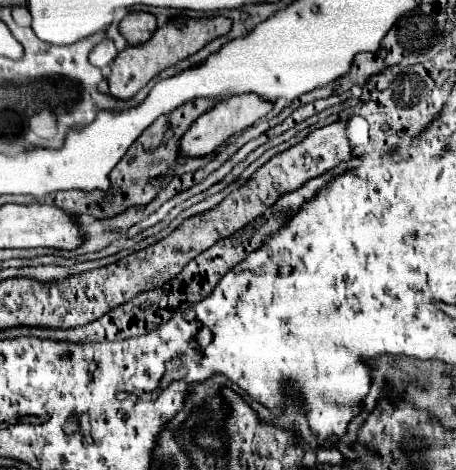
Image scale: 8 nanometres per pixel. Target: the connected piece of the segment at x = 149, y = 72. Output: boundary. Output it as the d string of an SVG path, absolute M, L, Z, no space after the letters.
M214 16L214 18L198 18L198 20L190 20L190 26L186 26L184 30L178 30L174 26L174 22L166 22L162 28L158 28L152 38L144 44L138 46L128 46L126 50L122 50L116 60L112 62L112 72L108 76L108 84L110 84L110 94L114 98L122 98L128 100L132 98L140 88L144 88L154 76L158 76L162 70L166 70L168 66L196 54L202 46L206 46L210 40L228 34L232 28L232 20L224 18L224 16Z

